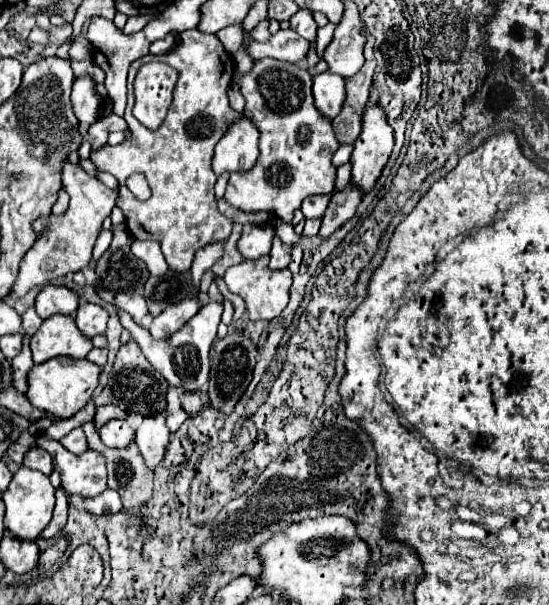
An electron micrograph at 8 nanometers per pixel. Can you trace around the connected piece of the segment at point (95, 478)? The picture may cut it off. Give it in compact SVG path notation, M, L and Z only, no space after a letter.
M44 435L36 441L52 455L54 469L62 475L62 489L66 497L80 495L82 499L90 499L108 489L108 469L102 453L88 449L82 455L72 455L60 445L60 441L52 441Z

